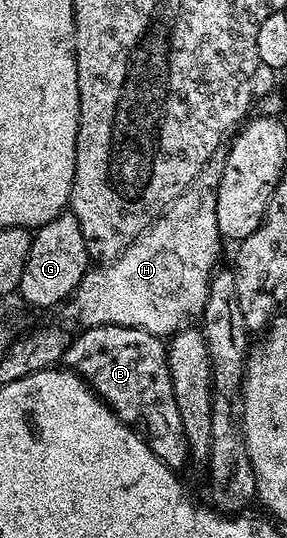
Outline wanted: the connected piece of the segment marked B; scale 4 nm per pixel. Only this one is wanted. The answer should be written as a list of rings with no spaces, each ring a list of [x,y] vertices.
[[[92,326],[83,329],[81,333],[66,349],[65,369],[74,371],[128,429],[135,430],[164,465],[175,472],[181,471],[181,466],[188,462],[188,447],[186,433],[181,427],[180,414],[177,412],[176,398],[173,396],[166,360],[167,345],[163,339],[152,332],[131,326]]]

